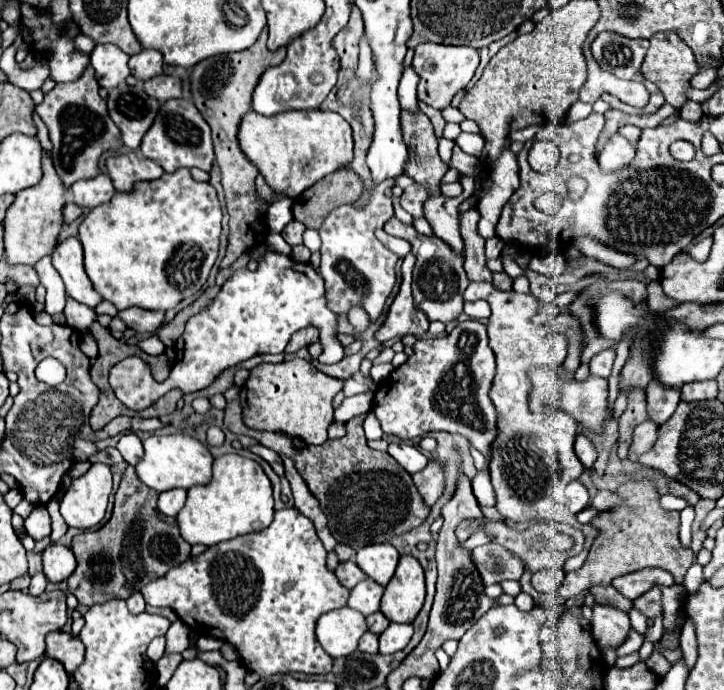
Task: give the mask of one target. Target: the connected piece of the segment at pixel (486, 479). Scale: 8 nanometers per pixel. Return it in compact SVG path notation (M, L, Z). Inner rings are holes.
M488 468L480 470L474 480L472 480L472 490L474 490L474 496L478 498L478 502L484 506L494 506L496 498L494 498L494 490L492 490L492 484L490 484L490 472Z

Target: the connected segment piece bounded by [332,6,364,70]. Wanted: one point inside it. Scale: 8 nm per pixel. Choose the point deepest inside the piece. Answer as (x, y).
(346, 42)

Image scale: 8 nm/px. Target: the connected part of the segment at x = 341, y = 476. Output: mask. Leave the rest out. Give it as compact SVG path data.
M232 386L224 392L224 426L230 428L230 432L234 434L252 436L278 454L288 454L288 458L296 462L296 470L308 484L310 492L318 498L324 514L328 516L328 528L338 542L358 550L366 544L390 542L392 536L412 530L424 522L424 518L428 516L428 506L424 506L424 498L420 498L412 476L402 466L398 466L392 456L376 452L366 444L366 436L362 430L366 414L350 418L344 424L346 434L342 438L326 440L320 446L306 446L306 450L296 450L292 446L292 440L288 440L286 436L248 428L242 422L238 392L238 386Z

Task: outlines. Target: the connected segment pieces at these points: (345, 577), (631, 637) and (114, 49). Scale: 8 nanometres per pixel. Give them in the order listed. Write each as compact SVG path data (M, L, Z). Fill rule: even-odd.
M346 560L340 562L336 568L336 576L338 580L346 586L346 588L354 588L358 582L362 582L366 578L366 574L354 564L354 560Z
M630 628L630 632L628 632L624 644L618 648L618 656L624 656L624 654L630 654L630 652L636 652L636 650L642 646L642 640L644 640L642 634L636 632L634 628Z
M98 44L92 54L90 62L96 70L96 80L100 86L106 90L118 86L124 82L124 78L130 74L128 70L128 54L124 54L118 46L114 44Z

